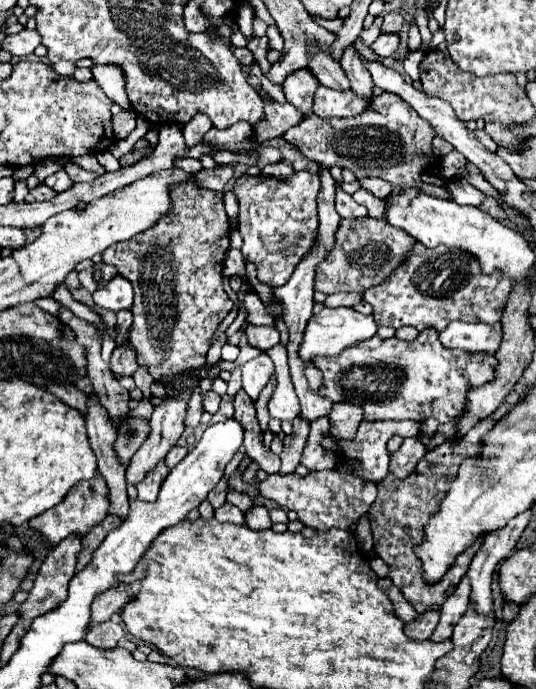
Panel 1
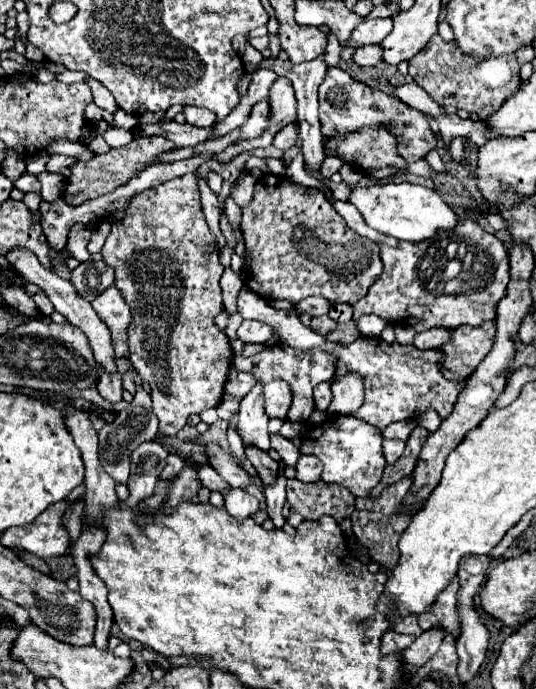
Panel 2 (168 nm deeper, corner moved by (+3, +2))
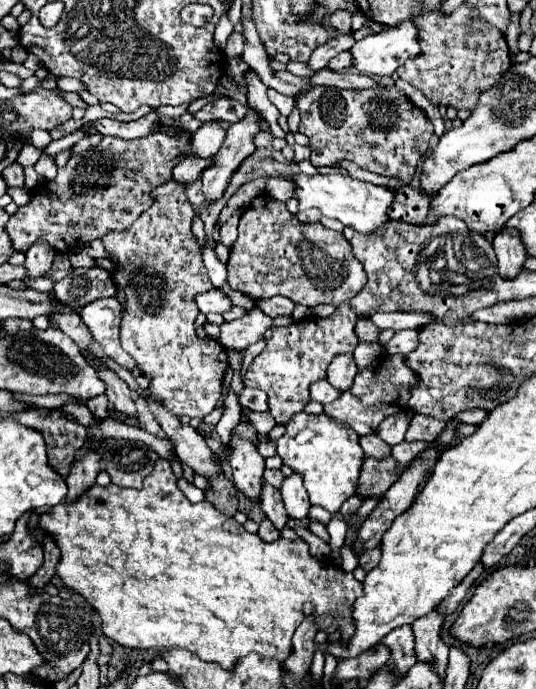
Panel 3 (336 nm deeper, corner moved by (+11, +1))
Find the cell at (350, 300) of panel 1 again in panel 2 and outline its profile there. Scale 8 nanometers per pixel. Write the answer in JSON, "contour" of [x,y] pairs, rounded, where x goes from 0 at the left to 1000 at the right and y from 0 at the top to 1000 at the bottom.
{"contour":[[[580,430],[580,433],[569,433],[554,441],[554,453],[565,456],[580,456],[580,459],[603,459],[603,456],[614,456],[618,450],[618,438],[603,430]]]}

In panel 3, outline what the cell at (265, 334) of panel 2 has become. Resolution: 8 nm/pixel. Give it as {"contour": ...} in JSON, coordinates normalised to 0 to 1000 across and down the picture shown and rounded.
{"contour":[[[472,446],[450,463],[438,463],[438,466],[409,472],[409,478],[412,478],[409,498],[416,504],[442,504],[442,507],[453,509],[465,501],[472,501],[483,492],[491,492],[494,480],[506,472],[509,472],[509,463],[498,460],[483,446]]]}

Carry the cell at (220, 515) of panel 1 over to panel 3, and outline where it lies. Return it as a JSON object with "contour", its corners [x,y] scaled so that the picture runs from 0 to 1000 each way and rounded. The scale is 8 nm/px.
{"contour":[[[334,692],[334,695],[330,695],[330,704],[334,704],[334,710],[341,713],[341,718],[345,718],[353,727],[360,727],[360,730],[379,727],[379,713],[368,710],[360,701],[353,701],[345,692]]]}

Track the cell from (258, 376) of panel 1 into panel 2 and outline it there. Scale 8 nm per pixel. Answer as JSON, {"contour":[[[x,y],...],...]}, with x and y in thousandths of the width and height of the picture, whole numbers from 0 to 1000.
{"contour":[[[479,554],[453,575],[446,589],[446,615],[438,624],[446,627],[453,642],[502,653],[502,627],[498,627],[502,607],[494,604],[491,586],[487,586],[487,569],[491,569],[491,554]]]}

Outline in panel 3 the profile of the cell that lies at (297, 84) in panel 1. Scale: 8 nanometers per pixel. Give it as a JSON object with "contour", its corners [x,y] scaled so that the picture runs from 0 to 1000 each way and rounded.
{"contour":[[[465,158],[461,170],[453,170],[450,176],[442,176],[438,181],[431,181],[424,187],[420,210],[412,210],[409,222],[401,225],[401,237],[390,245],[382,245],[382,251],[379,251],[375,277],[390,295],[416,286],[416,280],[431,263],[431,254],[476,219],[472,199],[483,190],[487,187],[479,181],[479,161],[472,161],[472,158]]]}

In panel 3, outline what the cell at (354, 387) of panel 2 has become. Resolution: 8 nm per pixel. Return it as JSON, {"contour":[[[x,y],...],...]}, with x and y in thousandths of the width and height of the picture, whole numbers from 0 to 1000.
{"contour":[[[636,512],[629,515],[614,536],[610,536],[610,553],[625,562],[625,565],[651,565],[651,559],[659,559],[659,547],[666,544],[666,533],[659,524],[659,512]]]}

